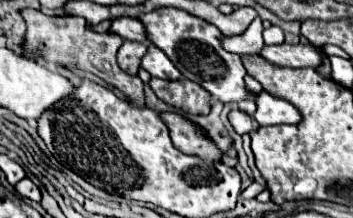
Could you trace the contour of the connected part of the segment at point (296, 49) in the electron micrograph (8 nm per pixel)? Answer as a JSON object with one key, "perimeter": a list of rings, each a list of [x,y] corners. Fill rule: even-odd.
{"perimeter":[[[278,44],[278,46],[264,46],[264,58],[276,66],[312,66],[318,68],[324,60],[324,50],[312,44]]]}

